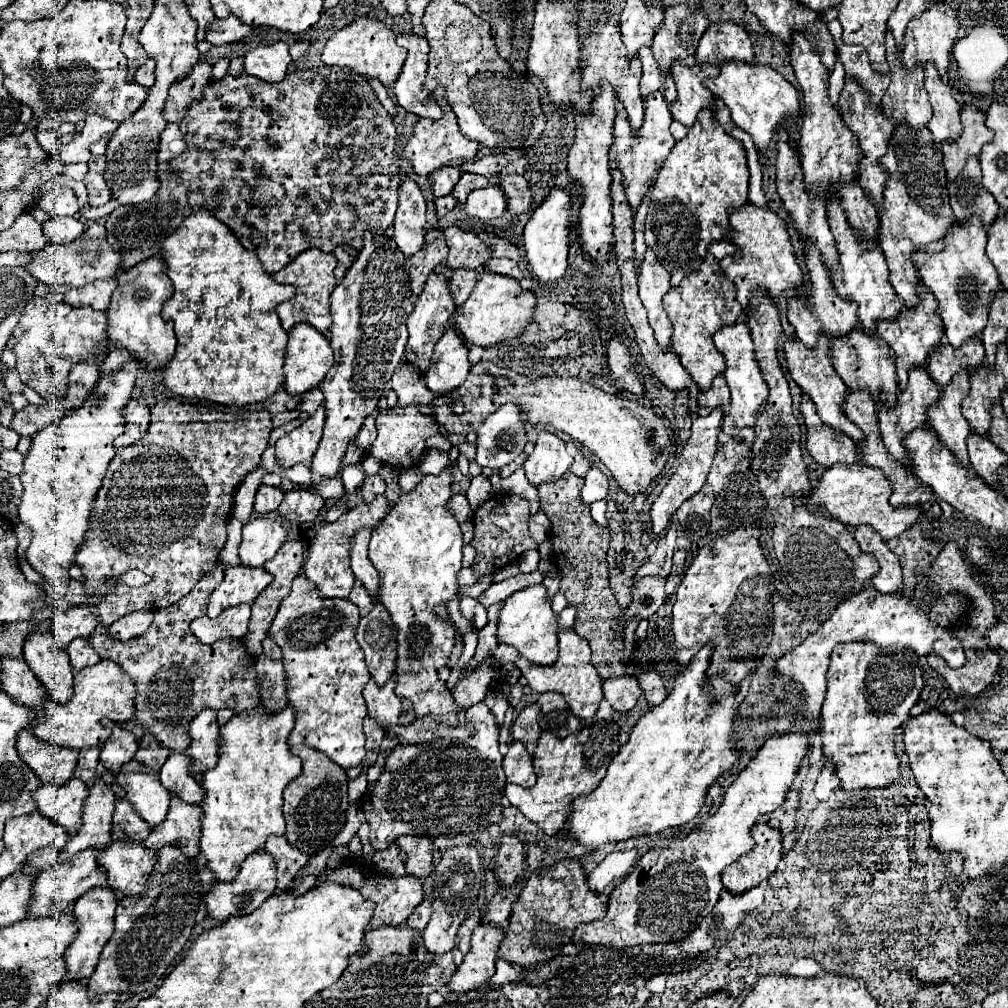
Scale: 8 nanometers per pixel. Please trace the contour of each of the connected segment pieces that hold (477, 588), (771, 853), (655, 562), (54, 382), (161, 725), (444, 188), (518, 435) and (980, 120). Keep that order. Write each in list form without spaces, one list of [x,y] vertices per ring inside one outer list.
[[[483,577],[479,579],[475,585],[469,585],[469,587],[459,587],[457,595],[469,595],[469,597],[479,597],[487,587],[491,585],[491,577]]]
[[[757,823],[751,829],[751,835],[755,839],[755,847],[723,869],[723,885],[733,895],[761,885],[777,869],[783,855],[779,829],[771,829],[767,823]]]
[[[671,524],[667,529],[667,533],[659,539],[659,547],[657,551],[649,557],[649,561],[643,565],[643,569],[639,569],[635,579],[647,577],[647,575],[657,575],[657,577],[667,577],[671,573],[673,565],[673,556],[677,550],[676,540],[678,536],[678,528]]]
[[[33,297],[21,311],[19,323],[13,331],[17,339],[13,353],[17,357],[17,371],[21,381],[37,391],[47,401],[63,399],[69,387],[69,371],[79,361],[105,359],[107,315],[95,309],[75,309],[67,303],[47,303],[41,297]]]
[[[215,565],[209,575],[199,579],[187,597],[167,609],[159,609],[141,637],[133,637],[131,641],[109,639],[109,633],[95,633],[89,637],[91,647],[101,657],[115,661],[135,681],[137,721],[173,753],[183,753],[189,747],[189,723],[199,711],[209,707],[215,711],[233,709],[241,713],[259,705],[259,677],[257,673],[245,673],[251,667],[251,657],[243,641],[223,639],[215,645],[203,645],[189,631],[189,623],[205,615],[209,597],[221,579],[221,565]]]
[[[441,167],[441,169],[437,169],[437,171],[431,175],[431,179],[433,179],[433,195],[435,195],[435,197],[445,197],[445,195],[449,195],[449,193],[453,191],[455,183],[459,181],[461,173],[463,173],[463,171],[461,171],[459,167]]]
[[[513,403],[501,405],[477,431],[477,465],[501,469],[523,453],[527,431],[521,411]]]
[[[963,105],[961,123],[961,137],[955,141],[943,141],[943,163],[951,179],[955,179],[959,171],[963,171],[971,155],[977,155],[981,147],[993,139],[991,129],[985,127],[985,113],[981,113],[975,105]]]

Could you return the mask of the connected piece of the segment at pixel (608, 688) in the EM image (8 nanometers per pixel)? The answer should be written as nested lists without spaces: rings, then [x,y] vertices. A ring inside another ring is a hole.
[[[619,677],[603,683],[605,699],[611,703],[611,707],[619,713],[627,713],[635,707],[637,699],[643,695],[639,681],[635,677]]]

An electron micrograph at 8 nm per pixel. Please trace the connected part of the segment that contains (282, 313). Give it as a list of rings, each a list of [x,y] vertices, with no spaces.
[[[307,249],[303,255],[295,257],[287,267],[283,267],[279,273],[273,275],[275,281],[293,285],[297,289],[297,295],[291,301],[285,301],[279,305],[277,313],[281,317],[281,325],[285,331],[291,331],[299,323],[313,325],[319,333],[327,333],[331,327],[331,313],[329,313],[329,297],[333,289],[337,287],[337,279],[333,275],[333,269],[337,265],[337,259],[331,253],[323,253],[319,249]]]

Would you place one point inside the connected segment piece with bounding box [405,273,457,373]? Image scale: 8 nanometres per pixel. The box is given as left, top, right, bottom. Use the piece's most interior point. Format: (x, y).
(434, 306)

